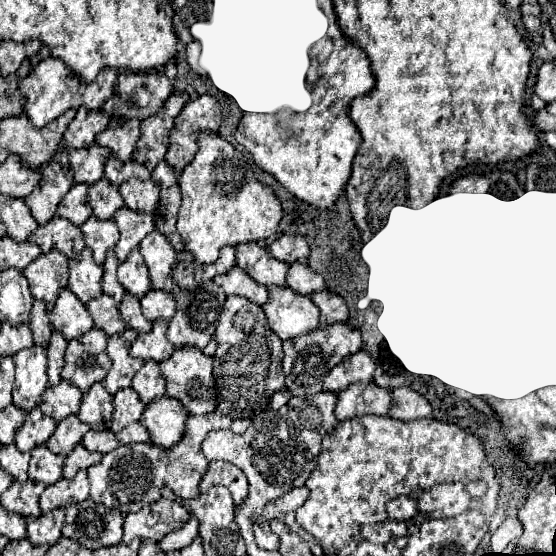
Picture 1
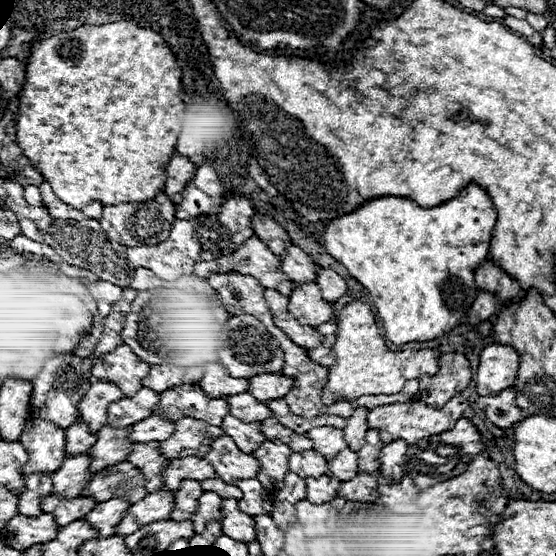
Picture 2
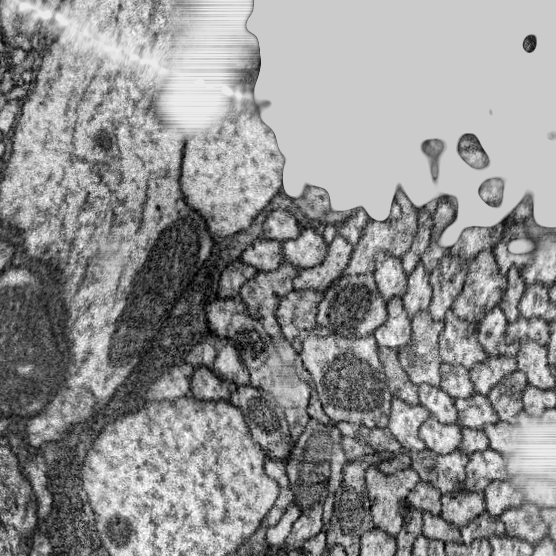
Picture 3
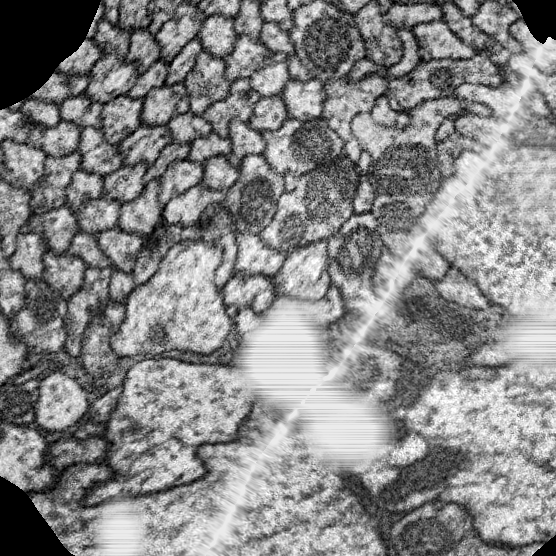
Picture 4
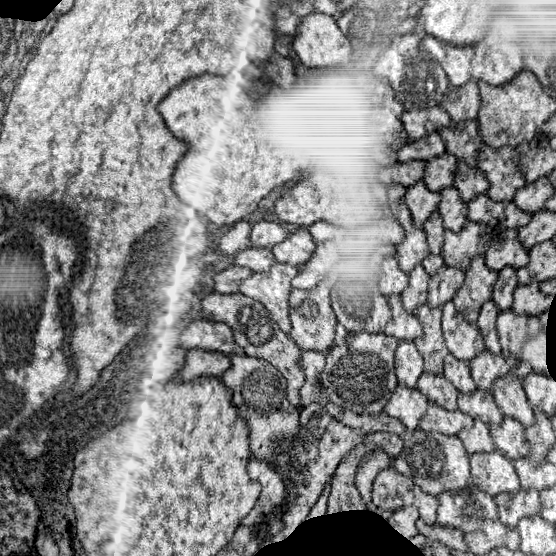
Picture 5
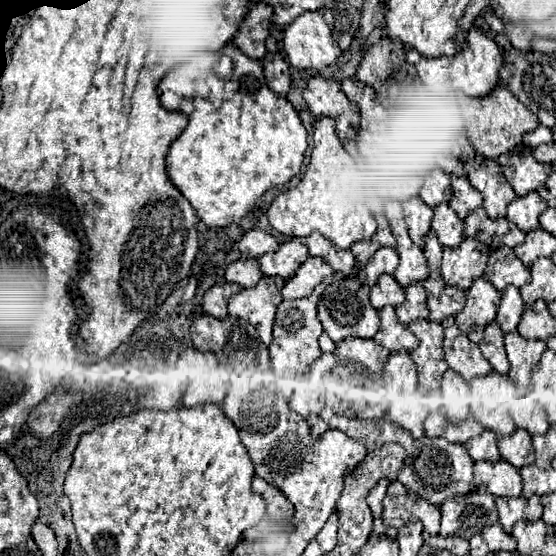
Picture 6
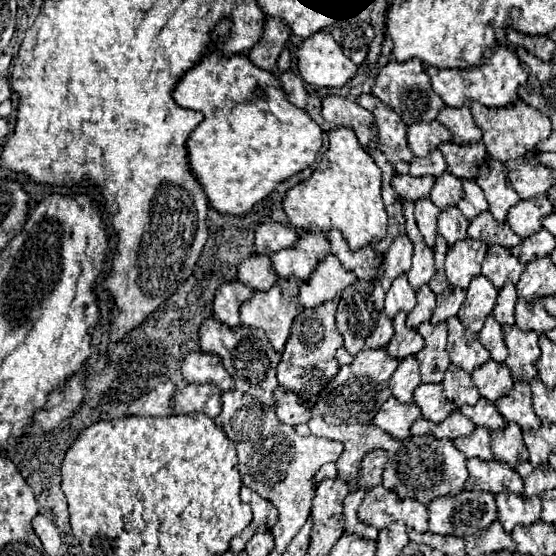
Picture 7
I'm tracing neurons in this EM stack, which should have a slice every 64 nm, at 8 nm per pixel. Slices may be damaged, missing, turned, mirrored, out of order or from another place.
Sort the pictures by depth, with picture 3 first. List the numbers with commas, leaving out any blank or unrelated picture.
3, 2, 5, 6, 7, 4, 1

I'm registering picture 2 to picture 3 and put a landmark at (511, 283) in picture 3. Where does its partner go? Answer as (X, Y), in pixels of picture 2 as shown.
(232, 489)

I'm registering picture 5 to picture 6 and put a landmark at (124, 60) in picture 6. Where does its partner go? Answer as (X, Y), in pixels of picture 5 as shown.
(131, 80)

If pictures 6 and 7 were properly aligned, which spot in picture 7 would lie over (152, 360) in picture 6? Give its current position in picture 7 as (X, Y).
(160, 357)

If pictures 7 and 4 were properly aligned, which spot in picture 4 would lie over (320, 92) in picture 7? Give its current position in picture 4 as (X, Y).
(92, 392)

